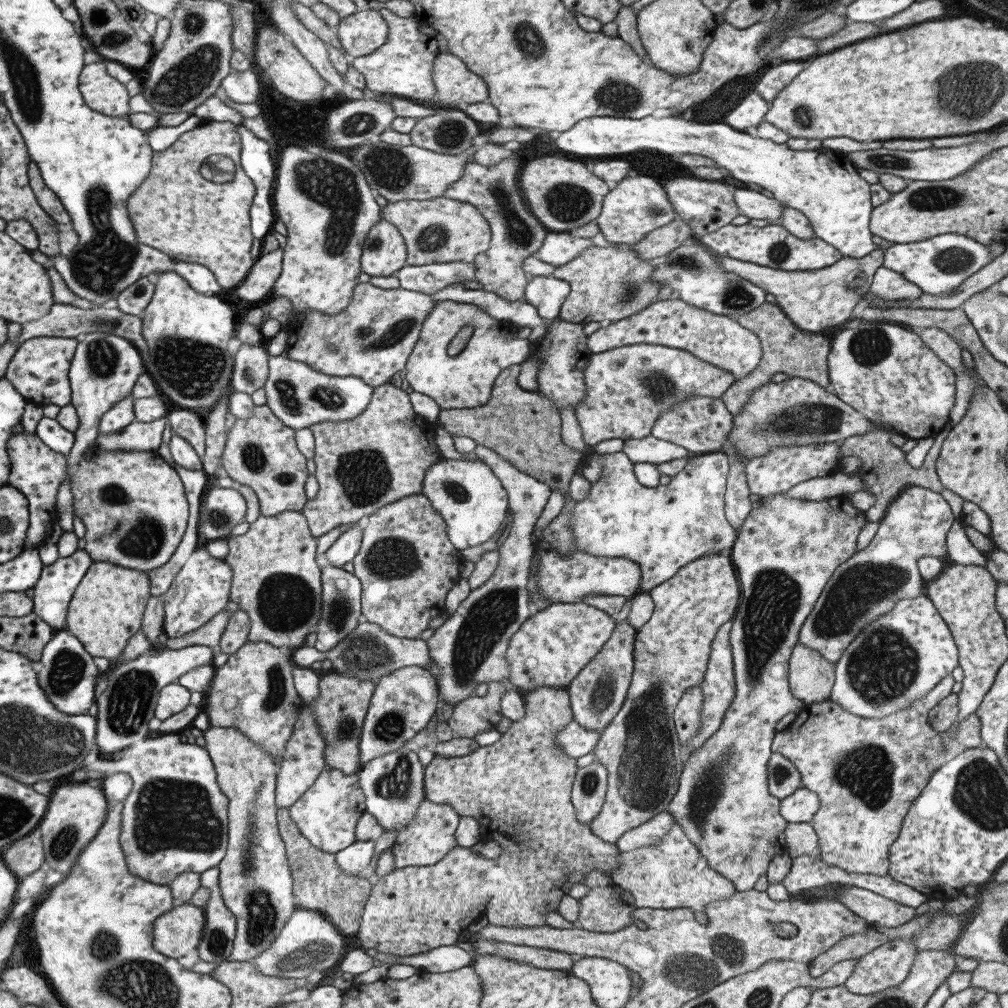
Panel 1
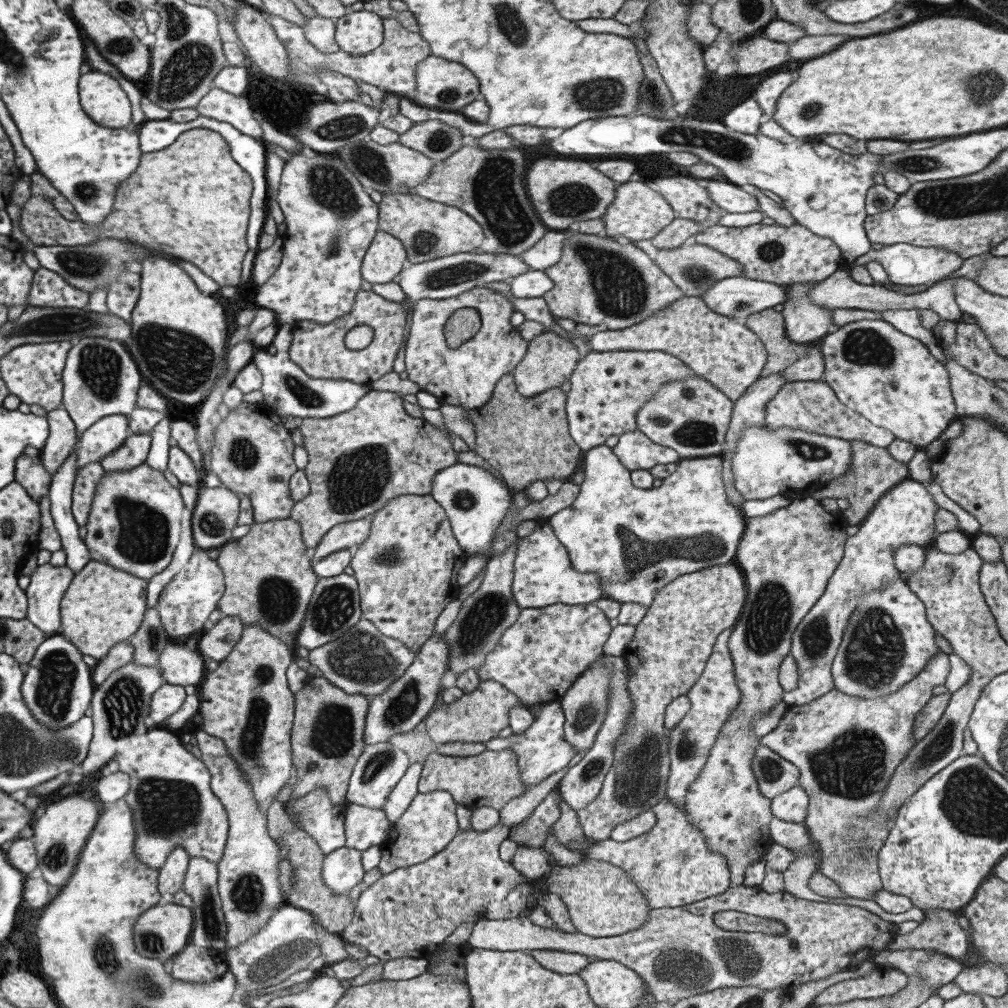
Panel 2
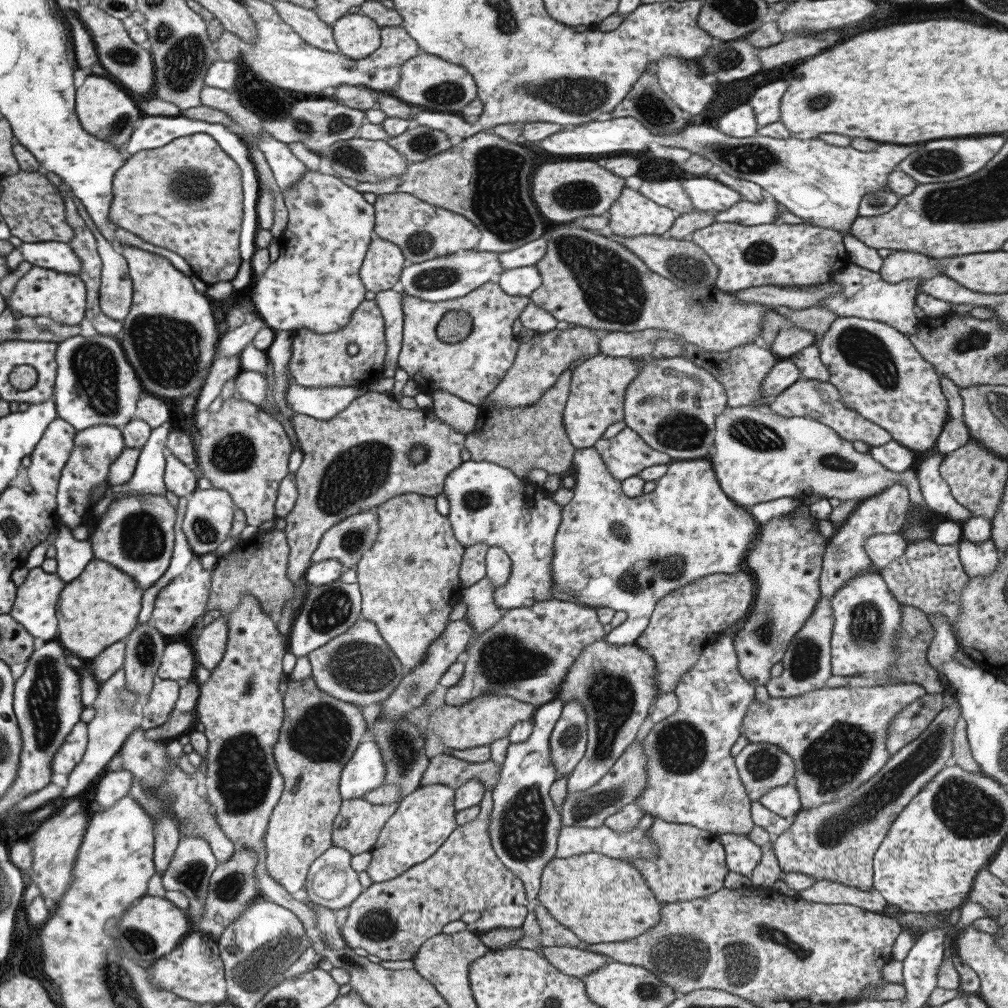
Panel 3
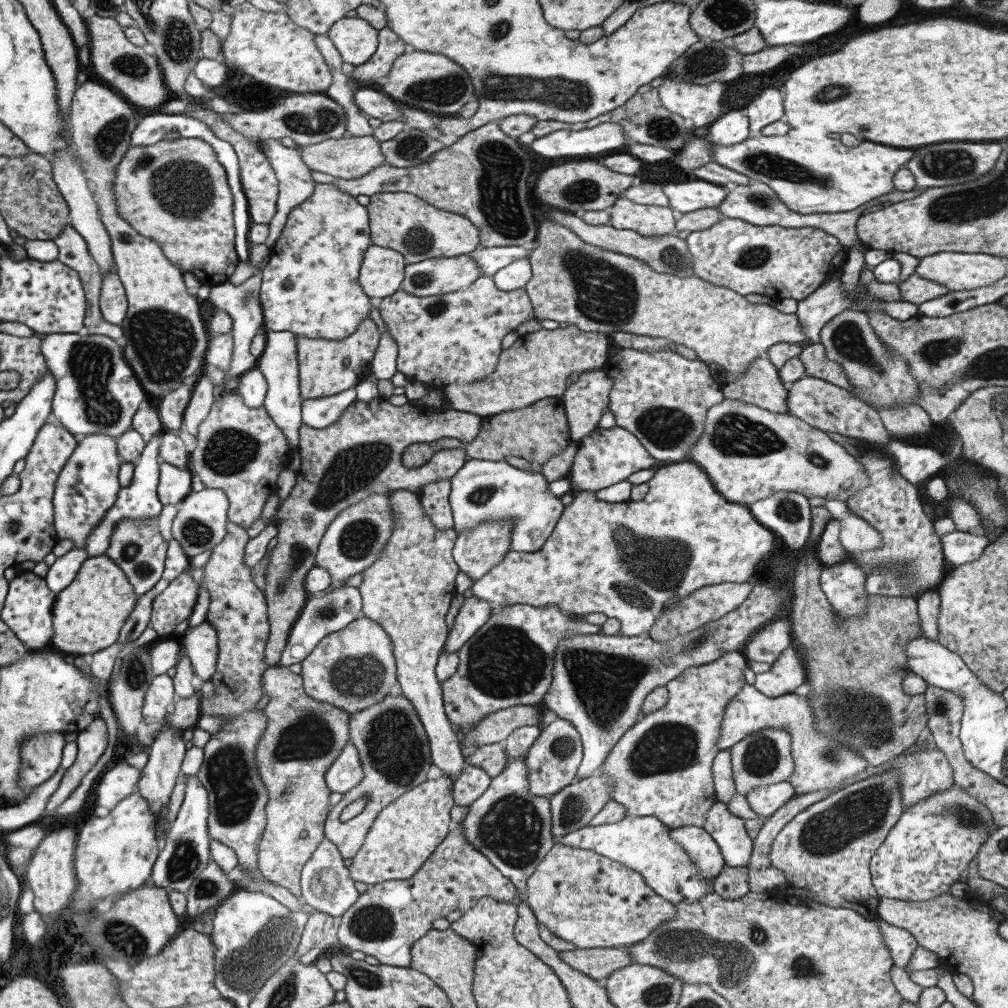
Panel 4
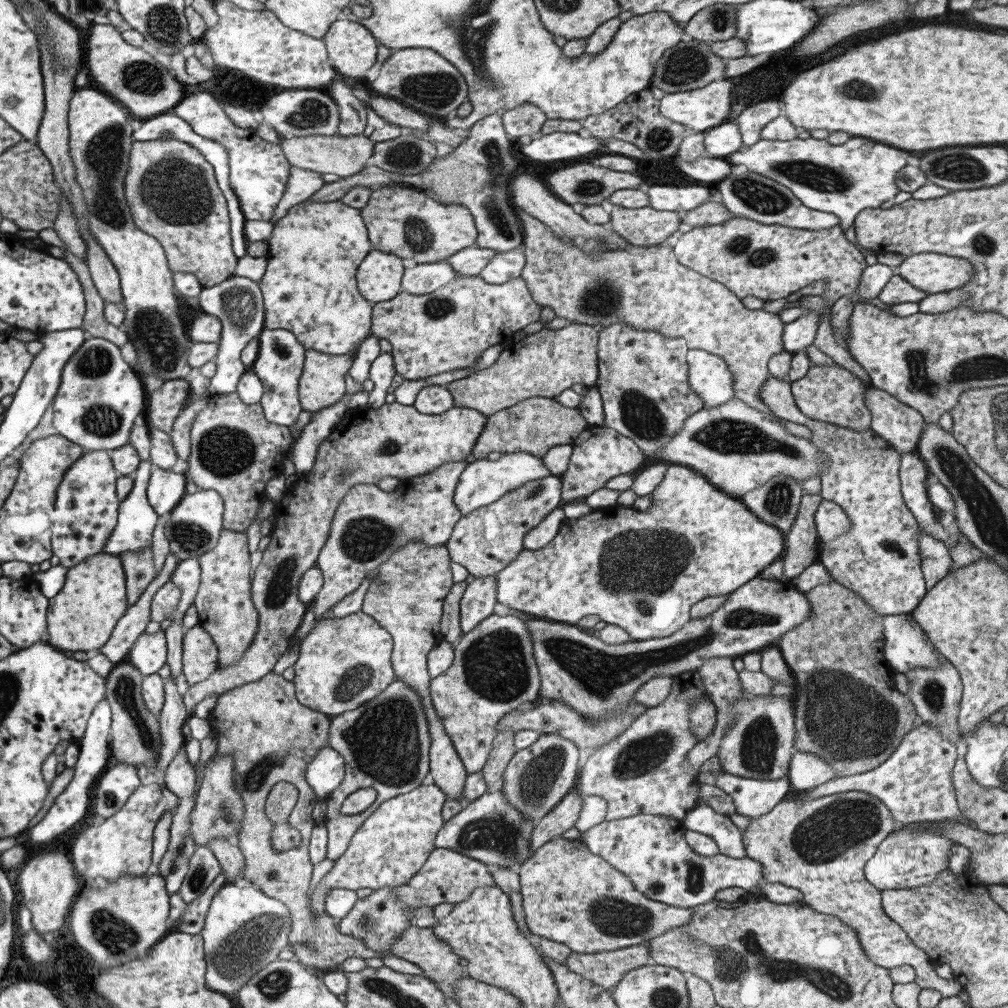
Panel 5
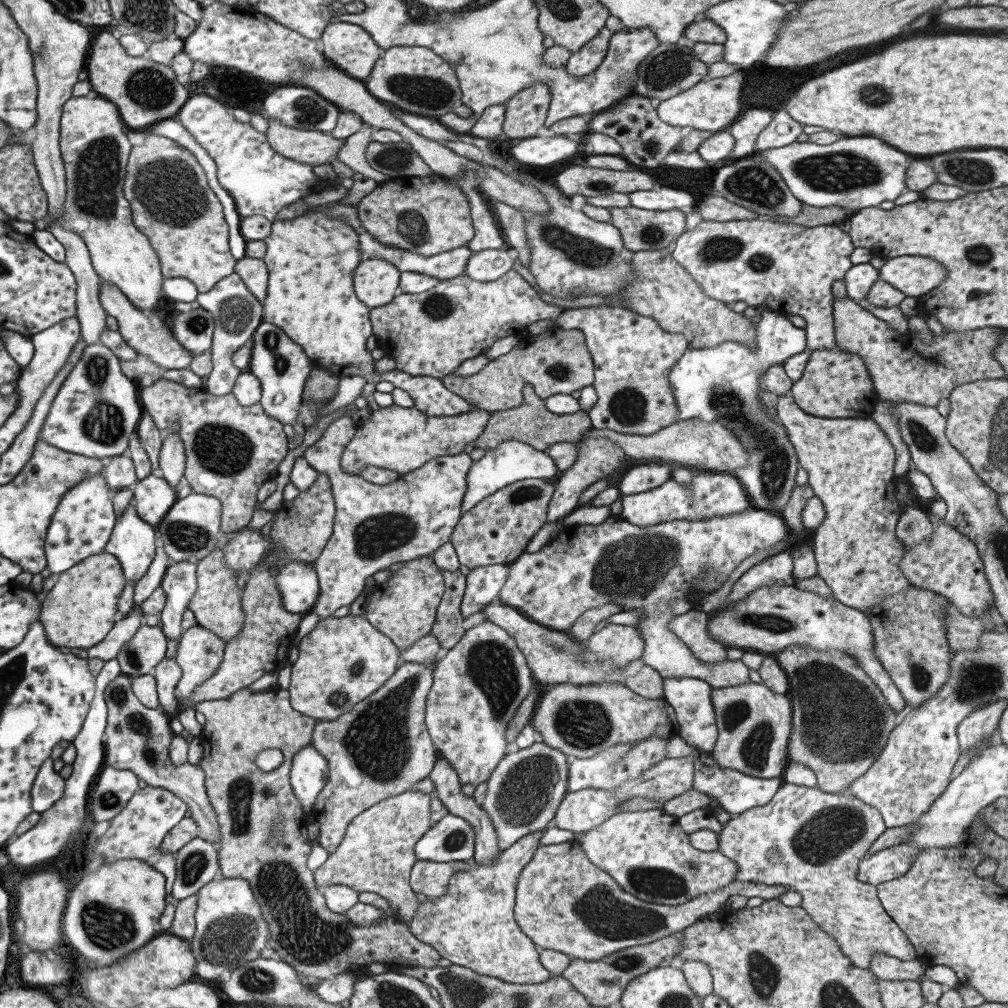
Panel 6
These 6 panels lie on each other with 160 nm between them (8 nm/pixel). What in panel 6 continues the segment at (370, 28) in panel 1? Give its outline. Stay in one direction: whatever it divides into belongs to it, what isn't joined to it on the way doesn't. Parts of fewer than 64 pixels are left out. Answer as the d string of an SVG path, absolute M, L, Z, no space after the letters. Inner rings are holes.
M333 22L333 24L328 24L323 29L317 42L327 62L354 79L364 81L369 76L373 65L379 58L379 47L370 37L370 34L359 26L347 22Z

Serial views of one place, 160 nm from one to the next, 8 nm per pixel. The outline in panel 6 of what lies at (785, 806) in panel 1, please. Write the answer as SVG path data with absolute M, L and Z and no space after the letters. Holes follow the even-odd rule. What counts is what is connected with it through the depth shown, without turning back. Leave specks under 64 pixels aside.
M677 735L670 738L667 743L666 757L691 757L693 760L693 783L692 788L711 796L717 801L717 806L721 807L730 815L737 815L753 807L760 807L767 804L772 798L779 785L783 783L781 778L757 778L746 776L729 768L719 768L710 753L693 749Z

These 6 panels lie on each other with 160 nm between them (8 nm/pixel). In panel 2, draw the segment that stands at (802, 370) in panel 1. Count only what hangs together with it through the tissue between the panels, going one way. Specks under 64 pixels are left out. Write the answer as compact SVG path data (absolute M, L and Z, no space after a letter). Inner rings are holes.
M772 308L747 315L742 323L763 343L767 360L758 378L782 372L801 359L812 347L810 344L795 344L785 334L783 317Z

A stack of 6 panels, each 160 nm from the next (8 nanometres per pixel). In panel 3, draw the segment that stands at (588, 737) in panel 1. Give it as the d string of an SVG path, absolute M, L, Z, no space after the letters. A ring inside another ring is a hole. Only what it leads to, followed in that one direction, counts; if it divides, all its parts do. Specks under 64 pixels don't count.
M554 699L546 704L536 707L532 716L532 732L527 740L519 744L508 744L506 748L503 764L500 767L499 782L491 790L493 800L488 831L491 834L489 844L493 847L497 858L523 883L525 889L525 898L531 903L539 892L539 875L542 868L554 858L556 843L562 822L560 814L557 811L557 805L548 795L549 787L555 778L555 768L549 762L549 734L553 731L555 723L559 719L562 710L562 704Z

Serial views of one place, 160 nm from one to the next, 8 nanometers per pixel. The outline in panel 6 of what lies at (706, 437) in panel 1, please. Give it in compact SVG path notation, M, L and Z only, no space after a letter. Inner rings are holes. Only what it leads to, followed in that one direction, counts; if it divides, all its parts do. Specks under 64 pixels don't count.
M599 305L596 307L577 307L563 310L555 318L554 328L561 330L577 329L583 333L585 344L592 359L594 379L592 387L597 400L587 414L593 428L605 428L621 434L640 434L649 436L660 428L674 423L678 408L669 386L668 372L689 346L684 335L665 332L646 316L624 309L621 306Z

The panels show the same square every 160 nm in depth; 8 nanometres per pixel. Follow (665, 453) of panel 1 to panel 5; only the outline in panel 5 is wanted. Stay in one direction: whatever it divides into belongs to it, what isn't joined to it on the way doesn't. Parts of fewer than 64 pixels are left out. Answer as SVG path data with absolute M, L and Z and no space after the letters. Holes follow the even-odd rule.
M602 425L586 426L573 440L572 453L561 481L561 505L589 500L592 492L617 475L629 474L643 464L643 452L630 439Z

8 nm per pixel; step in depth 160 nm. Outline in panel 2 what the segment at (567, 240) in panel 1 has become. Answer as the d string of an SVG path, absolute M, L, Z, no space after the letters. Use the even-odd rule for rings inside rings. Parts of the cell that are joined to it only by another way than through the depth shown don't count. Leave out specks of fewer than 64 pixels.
M548 230L533 247L525 250L519 258L529 270L543 271L553 267L561 259L565 236L561 231Z

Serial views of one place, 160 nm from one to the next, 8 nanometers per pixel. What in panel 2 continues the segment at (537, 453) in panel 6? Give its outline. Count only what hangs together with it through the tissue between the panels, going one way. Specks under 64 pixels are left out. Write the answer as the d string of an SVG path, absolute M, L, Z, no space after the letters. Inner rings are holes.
M455 463L435 472L428 493L444 510L452 535L465 555L469 555L481 552L493 540L494 530L509 508L509 491L482 467ZM547 518L537 519L532 534L518 539L514 558L514 578L511 592L517 606L541 608L550 604L587 604L602 597L602 586L595 573L577 572L569 560L565 547L557 540Z

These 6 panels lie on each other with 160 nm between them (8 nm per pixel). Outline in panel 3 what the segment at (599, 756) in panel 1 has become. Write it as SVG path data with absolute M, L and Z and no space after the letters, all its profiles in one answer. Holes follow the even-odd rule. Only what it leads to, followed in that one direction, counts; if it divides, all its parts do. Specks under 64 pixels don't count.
M734 572L733 574L715 573L702 576L692 583L676 588L667 595L662 596L655 603L643 632L634 640L639 648L642 648L654 662L654 688L655 697L664 692L674 692L678 680L697 662L701 651L716 641L715 636L731 626L737 619L746 614L750 608L753 596L753 582L745 573ZM634 740L623 751L623 754L615 759L611 769L597 783L583 792L568 792L564 800L555 803L562 826L599 828L608 816L635 802L635 799L640 796L644 789L645 781L647 781L645 760L646 756L643 754L639 740Z

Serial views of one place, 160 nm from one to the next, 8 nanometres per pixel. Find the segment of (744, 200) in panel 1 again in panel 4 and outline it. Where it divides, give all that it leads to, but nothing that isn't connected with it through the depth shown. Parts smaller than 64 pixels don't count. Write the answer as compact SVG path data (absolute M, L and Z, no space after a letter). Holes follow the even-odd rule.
M695 180L685 184L667 184L662 189L668 198L669 208L686 213L719 206L728 188L706 180Z

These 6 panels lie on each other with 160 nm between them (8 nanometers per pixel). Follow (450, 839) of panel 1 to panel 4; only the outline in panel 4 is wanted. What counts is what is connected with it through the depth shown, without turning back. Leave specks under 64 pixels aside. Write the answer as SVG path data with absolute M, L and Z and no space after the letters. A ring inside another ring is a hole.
M468 765L461 770L461 774L451 780L447 777L425 779L421 784L410 788L407 792L392 800L379 812L365 835L365 841L353 856L353 862L349 865L349 876L354 880L365 883L367 886L385 881L396 881L410 877L429 858L435 847L437 847L447 836L453 826L449 820L449 810L454 804L457 806L469 806L477 800L488 787L491 779L481 768Z

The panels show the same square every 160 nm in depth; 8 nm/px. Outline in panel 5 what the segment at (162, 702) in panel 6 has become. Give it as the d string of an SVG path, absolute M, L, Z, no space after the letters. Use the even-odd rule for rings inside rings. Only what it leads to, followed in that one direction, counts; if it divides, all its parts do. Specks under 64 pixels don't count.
M165 679L163 685L163 705L159 714L158 726L161 735L161 747L157 755L157 769L168 768L178 750L185 744L181 734L181 726L188 718L183 707L182 696L177 693L174 680Z

